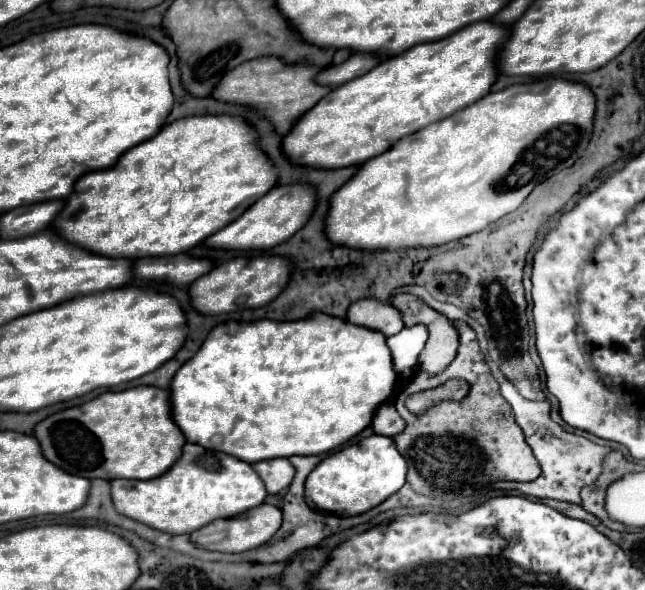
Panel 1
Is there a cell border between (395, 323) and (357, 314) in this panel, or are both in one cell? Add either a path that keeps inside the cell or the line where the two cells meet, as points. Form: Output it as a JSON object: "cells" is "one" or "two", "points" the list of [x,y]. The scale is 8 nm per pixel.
{"cells":"one","points":[[395,321]]}

